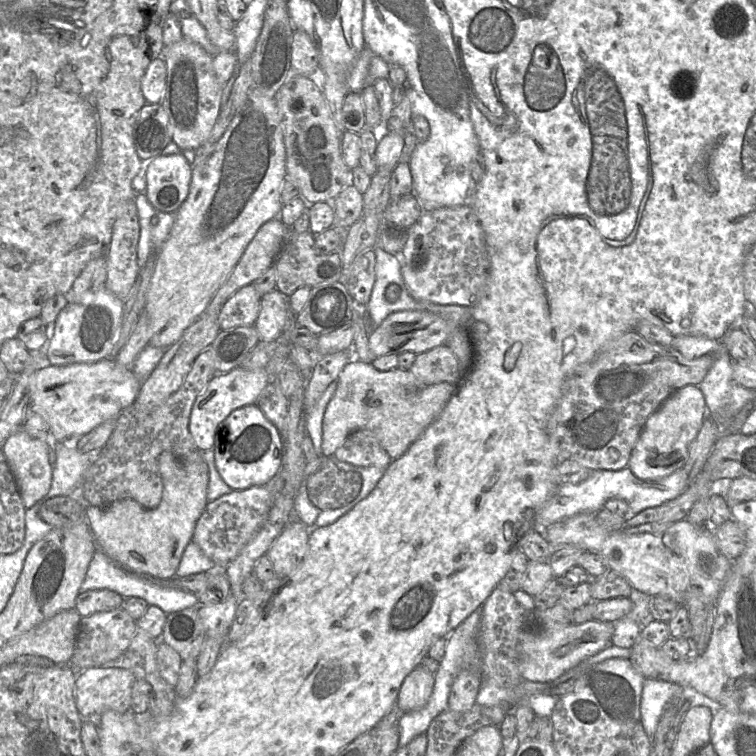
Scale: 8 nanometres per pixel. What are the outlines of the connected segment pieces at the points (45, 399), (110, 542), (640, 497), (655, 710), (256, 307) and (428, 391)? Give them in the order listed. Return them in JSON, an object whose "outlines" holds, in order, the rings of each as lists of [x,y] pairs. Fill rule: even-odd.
{"outlines":[[[[110,357],[102,359],[100,361],[94,363],[75,363],[63,366],[54,366],[51,365],[49,367],[45,367],[37,370],[29,379],[29,391],[30,391],[30,403],[29,407],[41,415],[43,419],[46,421],[48,425],[48,430],[50,432],[51,440],[55,440],[56,442],[64,441],[64,440],[76,440],[77,438],[87,434],[100,424],[105,421],[115,420],[119,414],[132,405],[137,398],[138,392],[142,385],[142,381],[139,380],[134,374],[131,368],[126,368],[116,362],[115,359]]],[[[164,451],[158,458],[159,473],[163,482],[163,494],[159,505],[146,509],[133,499],[122,499],[106,507],[87,506],[88,525],[98,549],[122,568],[155,581],[170,581],[176,571],[187,545],[192,541],[196,523],[207,503],[209,468],[205,460],[188,462],[172,452]]],[[[628,466],[620,470],[595,470],[584,481],[567,483],[557,487],[550,498],[537,510],[534,518],[534,530],[545,538],[545,531],[551,524],[580,513],[597,513],[611,498],[625,500],[631,515],[636,515],[648,508],[660,506],[679,497],[689,486],[684,467],[659,480],[641,480]]],[[[645,678],[641,695],[641,721],[650,739],[653,738],[659,721],[672,702],[686,701],[684,688],[669,681]]],[[[253,284],[237,290],[218,313],[220,330],[254,325],[260,311],[261,298]]],[[[352,358],[340,372],[336,391],[324,413],[321,455],[334,455],[351,432],[366,430],[377,438],[392,460],[398,459],[441,414],[456,387],[447,382],[426,385],[410,370],[397,367],[379,371],[371,362]]]]}

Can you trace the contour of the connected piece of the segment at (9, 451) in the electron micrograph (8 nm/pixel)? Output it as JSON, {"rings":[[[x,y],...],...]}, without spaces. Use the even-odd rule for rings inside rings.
{"rings":[[[19,428],[3,443],[2,451],[15,477],[22,502],[26,509],[40,502],[50,491],[53,466],[49,461],[49,439],[42,440],[30,437]]]}

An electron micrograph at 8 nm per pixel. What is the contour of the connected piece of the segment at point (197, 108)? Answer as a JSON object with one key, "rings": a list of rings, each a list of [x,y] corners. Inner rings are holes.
{"rings":[[[186,38],[164,46],[161,58],[166,63],[166,86],[161,107],[166,112],[172,141],[181,149],[196,150],[210,135],[221,109],[224,86],[216,77],[213,57],[199,44]]]}

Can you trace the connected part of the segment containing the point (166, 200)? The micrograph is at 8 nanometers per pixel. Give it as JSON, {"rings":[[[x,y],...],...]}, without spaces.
{"rings":[[[161,154],[147,164],[144,193],[159,212],[175,213],[187,198],[191,178],[192,165],[182,154]]]}

